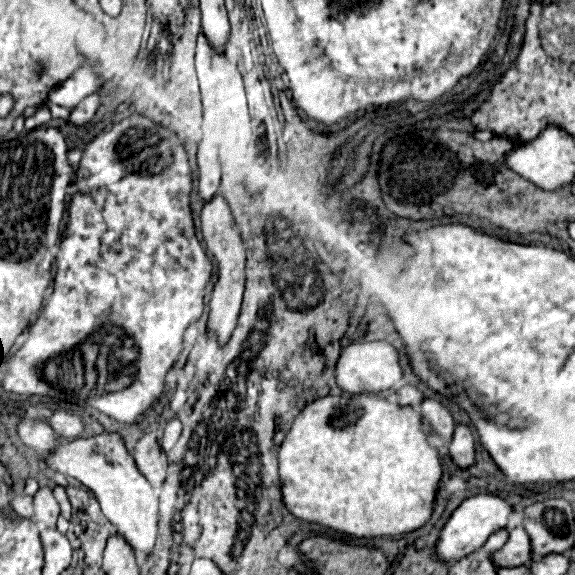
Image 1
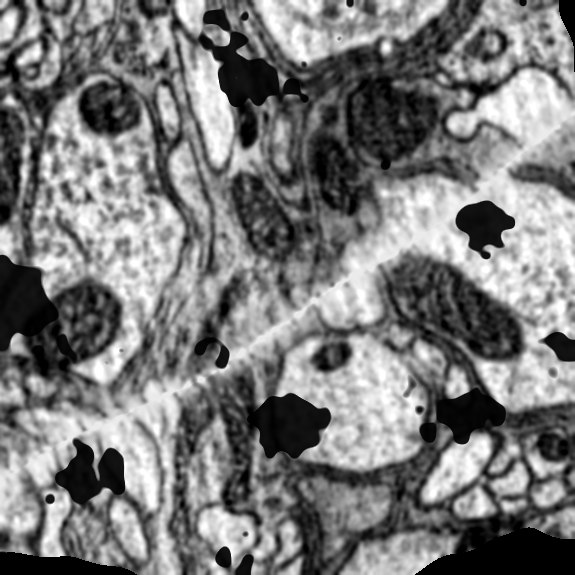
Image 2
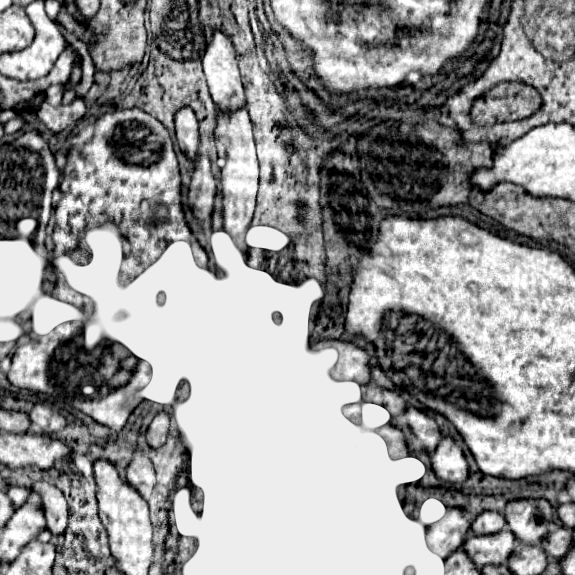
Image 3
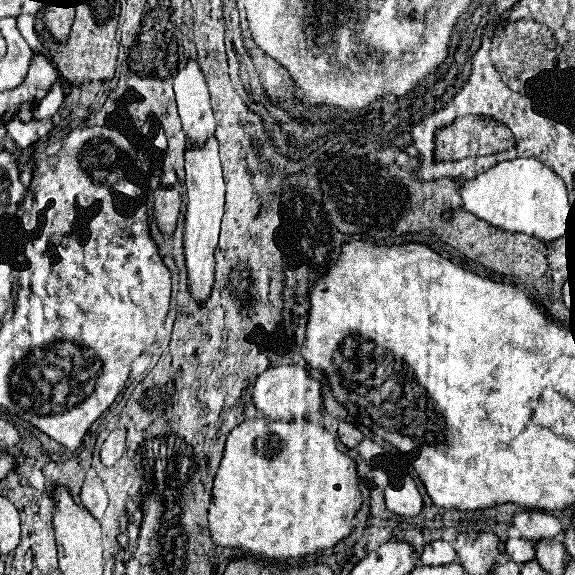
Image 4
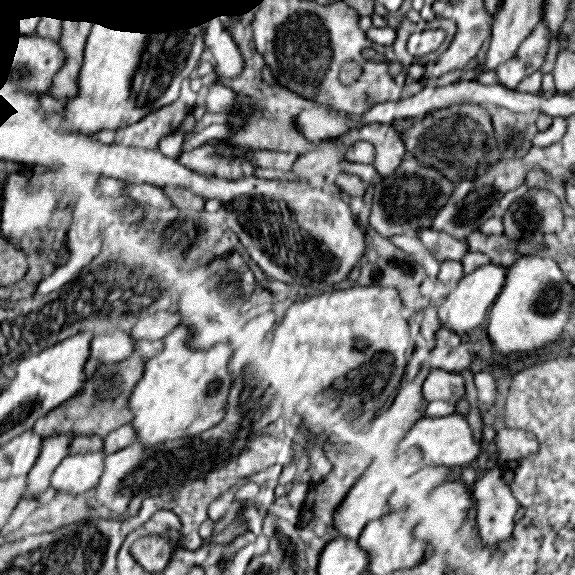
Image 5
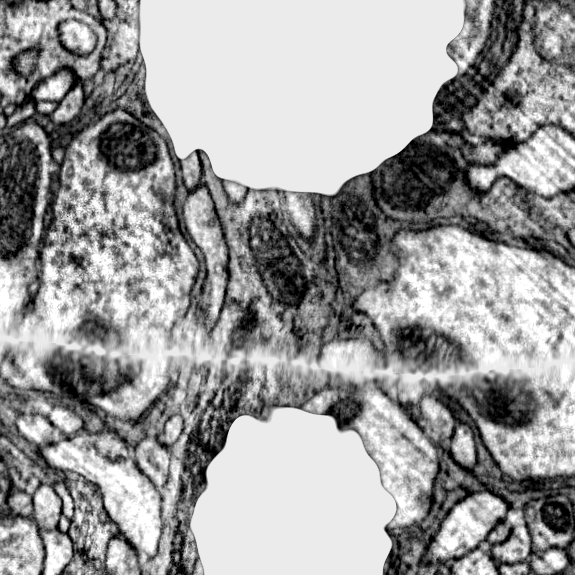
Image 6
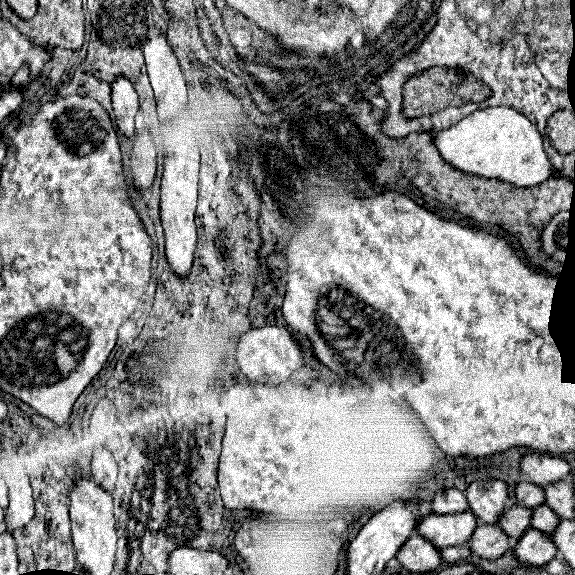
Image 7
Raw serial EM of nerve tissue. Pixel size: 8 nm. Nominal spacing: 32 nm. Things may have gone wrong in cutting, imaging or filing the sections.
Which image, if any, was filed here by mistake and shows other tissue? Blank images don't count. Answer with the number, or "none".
5

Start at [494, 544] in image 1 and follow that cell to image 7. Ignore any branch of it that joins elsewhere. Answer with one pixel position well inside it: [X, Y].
[449, 502]

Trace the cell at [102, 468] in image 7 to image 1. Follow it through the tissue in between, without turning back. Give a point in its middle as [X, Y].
[151, 461]

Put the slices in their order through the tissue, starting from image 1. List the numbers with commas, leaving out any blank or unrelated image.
1, 6, 2, 3, 4, 7

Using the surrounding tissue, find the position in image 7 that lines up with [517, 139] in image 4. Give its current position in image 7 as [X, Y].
[490, 87]

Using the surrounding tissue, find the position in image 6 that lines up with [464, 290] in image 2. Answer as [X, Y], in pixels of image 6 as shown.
[455, 359]

